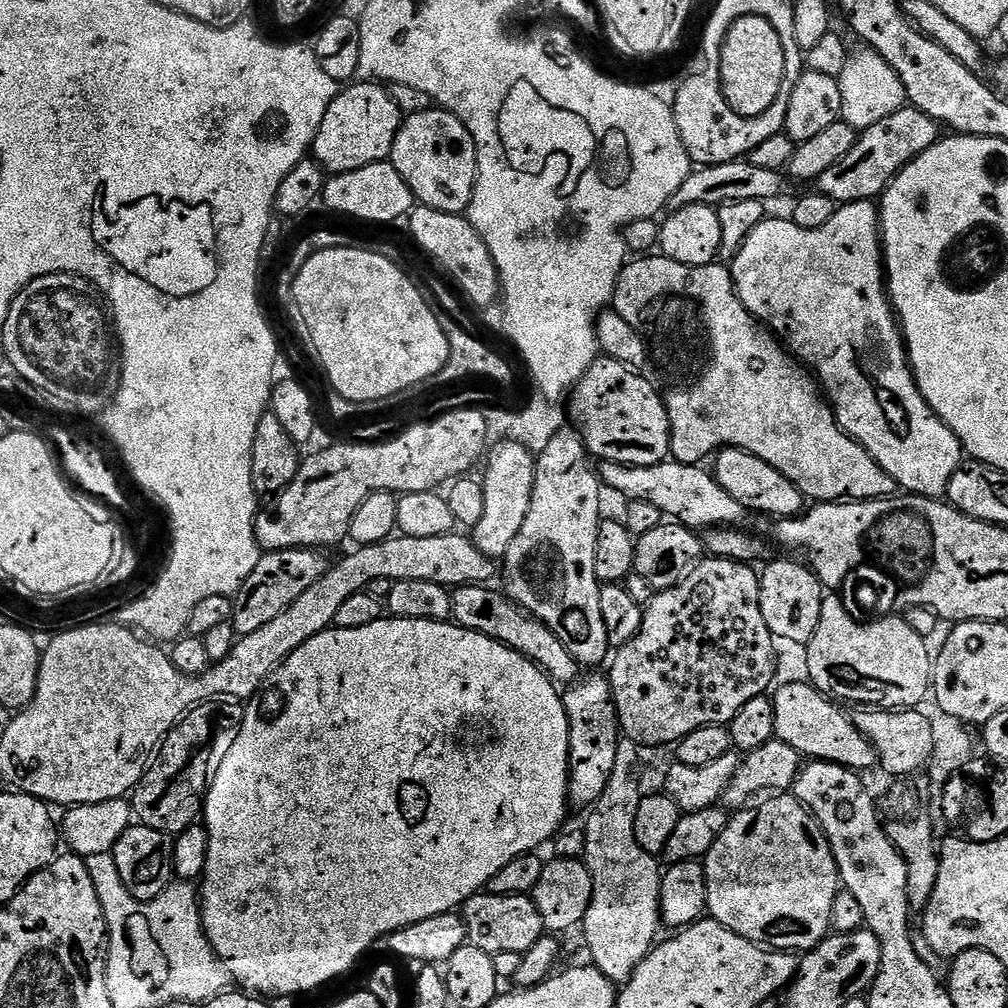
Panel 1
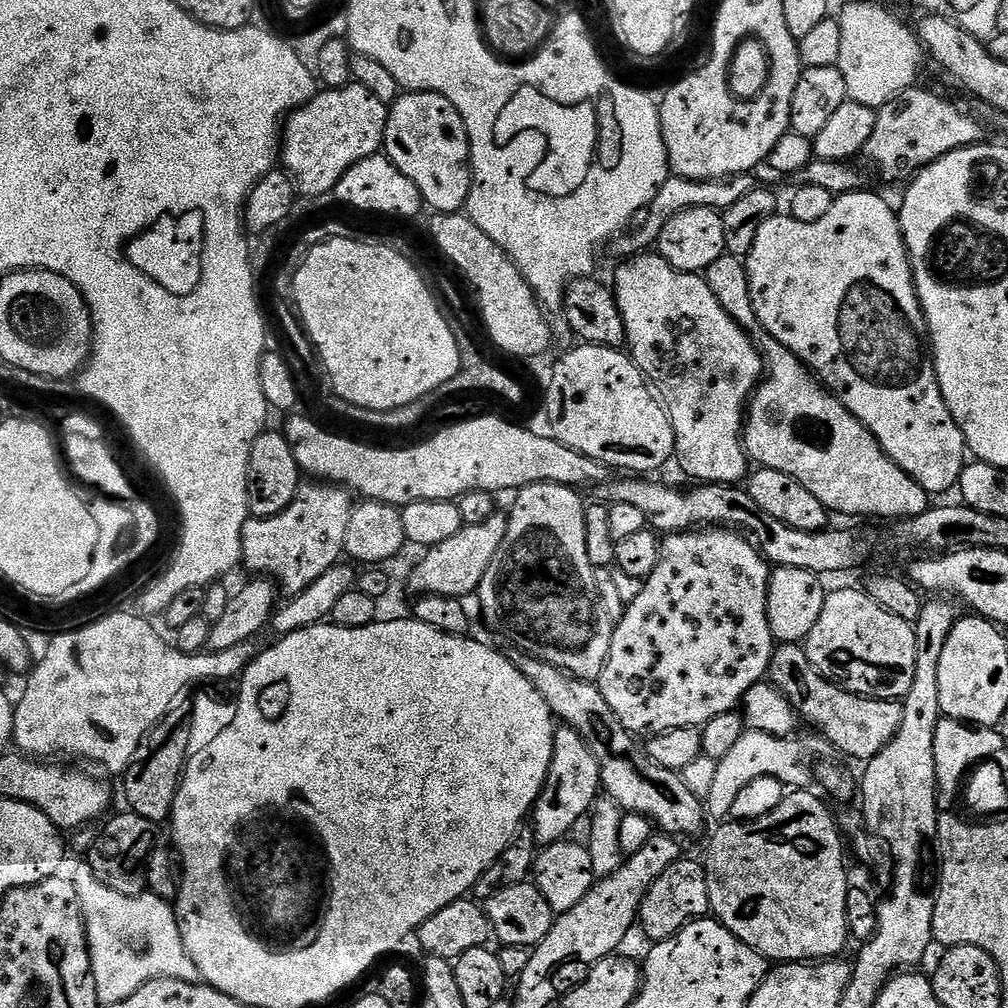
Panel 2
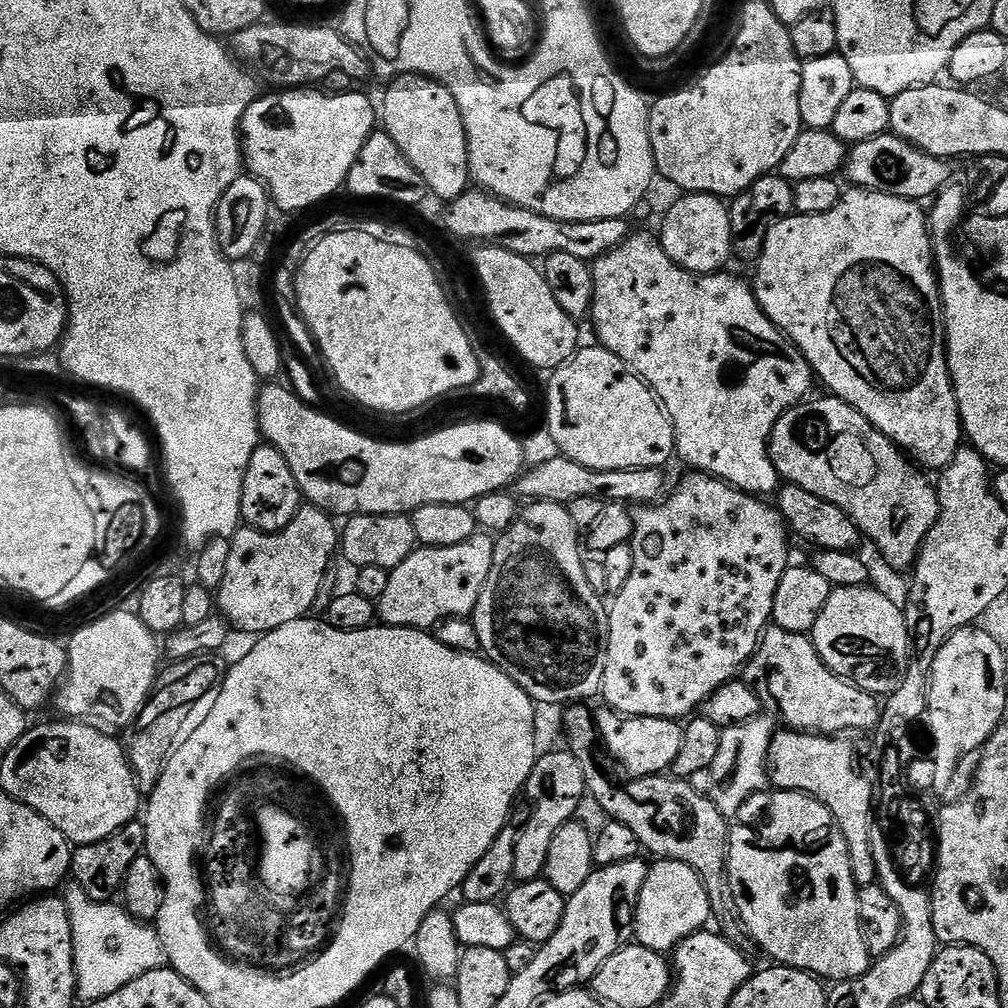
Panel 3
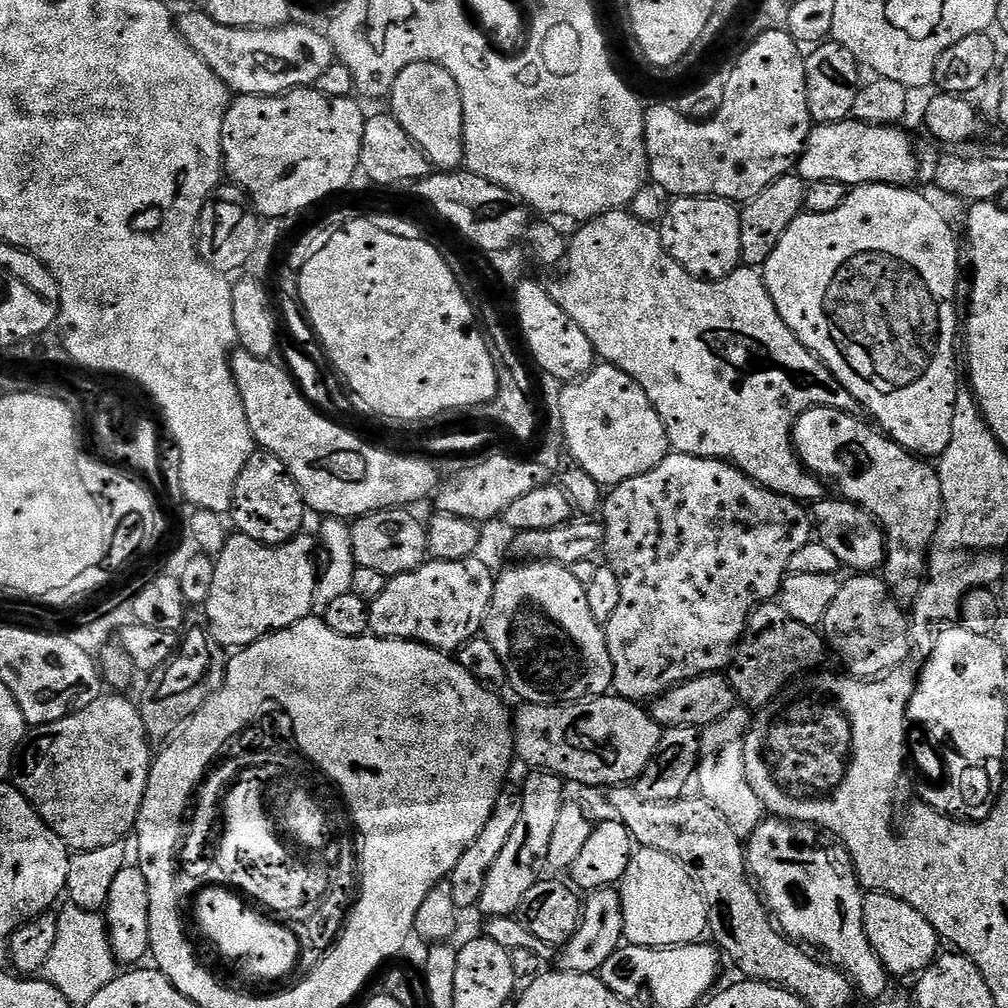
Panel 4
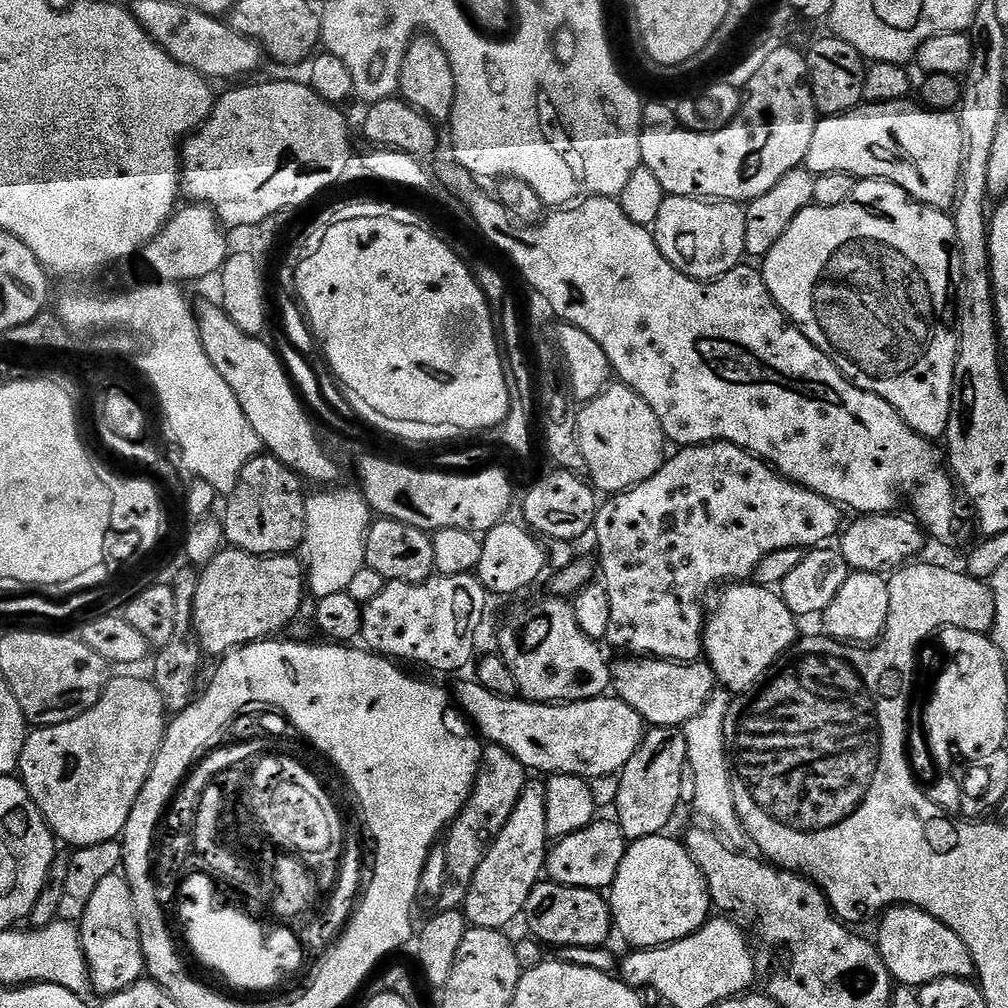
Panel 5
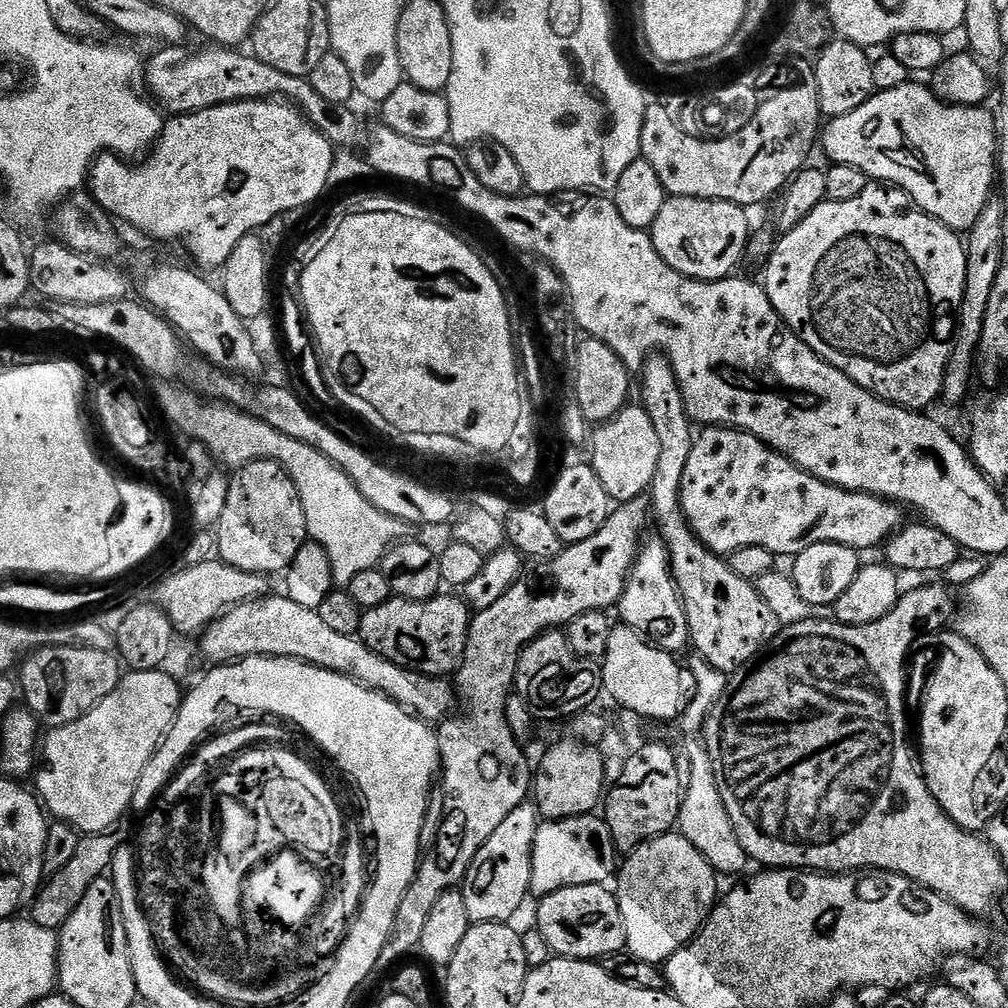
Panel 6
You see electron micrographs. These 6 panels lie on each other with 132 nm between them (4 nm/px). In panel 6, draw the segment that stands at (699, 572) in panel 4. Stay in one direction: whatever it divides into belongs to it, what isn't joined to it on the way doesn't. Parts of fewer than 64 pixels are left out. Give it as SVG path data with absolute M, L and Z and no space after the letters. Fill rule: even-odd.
M708 426L701 432L704 433L701 436L699 433L693 439L690 462L686 462L686 474L682 474L682 490L680 491L682 494L682 510L686 514L688 525L694 530L696 537L718 556L727 558L733 552L742 550L746 546L766 546L766 550L770 550L773 556L777 558L783 558L783 556L795 558L802 550L822 542L834 542L857 550L876 547L876 549L879 549L887 541L888 537L900 531L905 523L906 517L903 516L905 513L902 511L901 505L894 504L891 500L883 500L882 497L874 496L870 492L848 492L845 488L839 488L818 479L817 476L811 476L809 472L804 472L794 462L790 462L785 456L774 451L769 444L762 443L754 434L741 432L739 428L725 428L723 426ZM659 538L653 540L653 544L645 543L636 556L618 605L618 613L624 619L621 620L623 627L633 628L648 643L655 644L664 652L680 654L690 644L686 610L680 601L676 582L672 579L672 570L668 567L668 551L664 549L664 542Z

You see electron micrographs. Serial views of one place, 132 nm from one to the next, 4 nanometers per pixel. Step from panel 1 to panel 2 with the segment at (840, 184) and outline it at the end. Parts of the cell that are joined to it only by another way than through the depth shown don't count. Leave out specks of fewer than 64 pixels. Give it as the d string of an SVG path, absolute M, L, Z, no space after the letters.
M920 87L908 88L878 109L874 134L870 134L870 142L864 147L863 159L868 159L888 180L902 179L904 164L919 170L954 150L971 148L985 139L985 125L979 119L976 121L946 97Z

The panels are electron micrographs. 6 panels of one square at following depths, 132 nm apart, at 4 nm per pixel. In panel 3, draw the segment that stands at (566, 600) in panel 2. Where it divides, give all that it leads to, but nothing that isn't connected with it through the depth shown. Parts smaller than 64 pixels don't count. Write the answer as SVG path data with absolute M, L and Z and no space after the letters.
M545 500L524 507L519 509L515 522L505 532L499 533L490 578L486 578L478 606L470 617L478 630L480 652L514 678L514 682L518 682L518 686L522 686L537 705L571 706L591 701L591 696L601 695L602 674L606 666L608 614L605 601L604 604L600 601L601 593L595 592L586 579L582 536L574 526L567 507Z

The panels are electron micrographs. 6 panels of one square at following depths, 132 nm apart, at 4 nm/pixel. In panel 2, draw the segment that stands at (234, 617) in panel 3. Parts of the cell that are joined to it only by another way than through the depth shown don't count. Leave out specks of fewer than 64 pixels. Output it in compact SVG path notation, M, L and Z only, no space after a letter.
M301 483L294 502L290 502L282 514L250 518L242 526L240 555L243 567L248 567L252 574L271 578L281 593L288 592L284 594L296 596L306 590L306 586L318 582L326 570L341 563L346 525L350 523L353 507L353 493L339 484Z

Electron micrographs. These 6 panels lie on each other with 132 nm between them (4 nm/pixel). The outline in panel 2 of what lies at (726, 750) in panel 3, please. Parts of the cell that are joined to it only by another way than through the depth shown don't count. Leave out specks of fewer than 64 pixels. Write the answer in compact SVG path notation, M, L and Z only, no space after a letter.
M746 730L742 738L730 749L730 754L716 762L718 771L714 777L714 783L710 789L710 794L706 801L706 816L709 821L724 822L729 819L732 807L736 804L736 799L747 790L751 784L756 784L759 780L777 780L780 784L785 784L788 790L804 790L808 784L814 780L814 764L812 768L812 756L817 756L817 761L836 762L841 759L842 754L833 744L829 744L823 738L816 738L816 741L807 748L800 741L800 738L789 738L787 736L775 736L774 734L762 734Z

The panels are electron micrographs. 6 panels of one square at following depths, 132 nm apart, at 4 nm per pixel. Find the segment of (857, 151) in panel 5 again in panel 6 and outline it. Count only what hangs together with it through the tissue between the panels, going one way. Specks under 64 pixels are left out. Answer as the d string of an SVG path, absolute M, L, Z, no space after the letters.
M909 82L902 86L894 86L894 90L876 92L866 103L858 106L858 110L850 110L850 114L831 117L822 128L822 148L824 144L824 152L829 156L829 161L832 164L854 166L866 173L873 181L895 186L899 191L908 195L909 201L919 211L925 212L927 216L933 216L935 220L942 222L957 234L966 234L974 226L974 222L978 222L978 214L982 214L982 210L988 204L988 201L993 199L994 185L998 180L998 129L996 116L993 113L988 113L986 109L987 107L984 106L971 108L970 106L947 104L944 100L940 100L934 95L927 83L915 84L915 82Z

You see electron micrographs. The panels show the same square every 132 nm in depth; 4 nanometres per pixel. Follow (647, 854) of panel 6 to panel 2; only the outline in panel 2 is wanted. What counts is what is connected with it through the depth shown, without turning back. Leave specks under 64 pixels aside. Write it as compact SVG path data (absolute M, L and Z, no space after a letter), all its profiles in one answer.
M681 858L678 862L674 862L674 866L670 866L670 870L666 870L662 874L662 878L658 878L645 892L644 901L640 903L638 924L639 927L644 927L645 934L650 938L649 941L669 940L670 937L681 932L692 921L707 917L709 912L706 874L704 873L703 863L699 859Z

